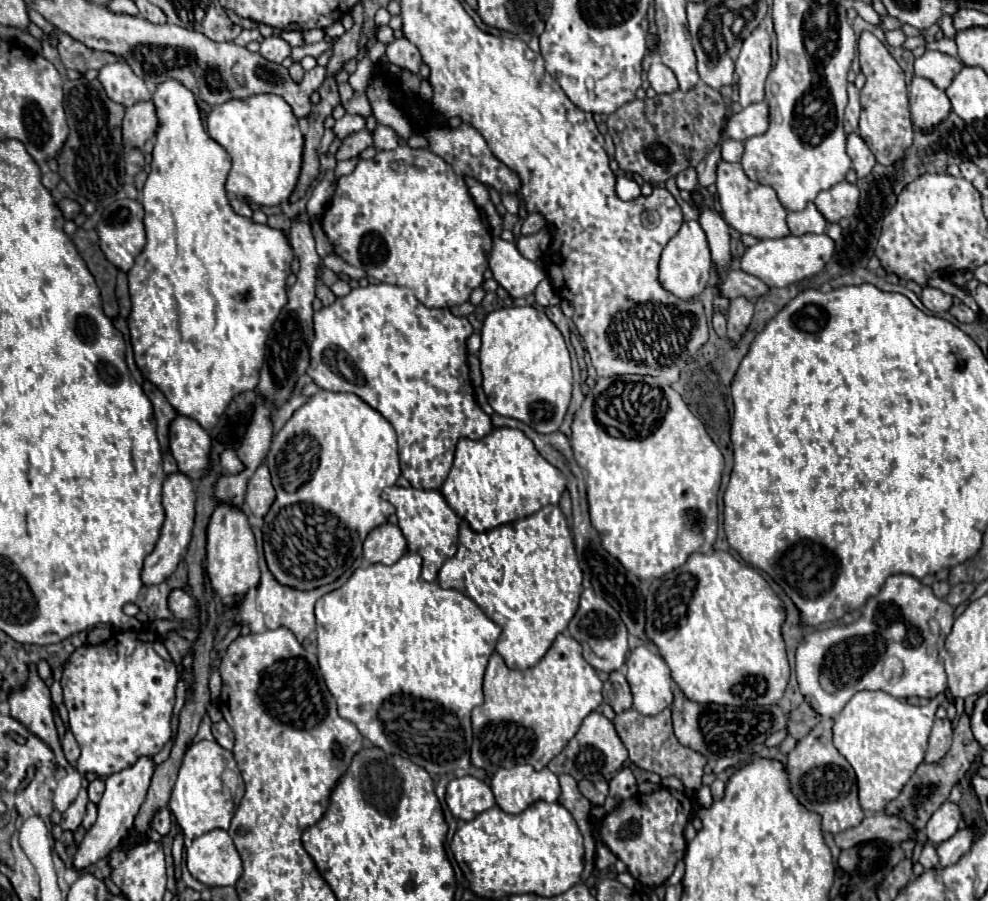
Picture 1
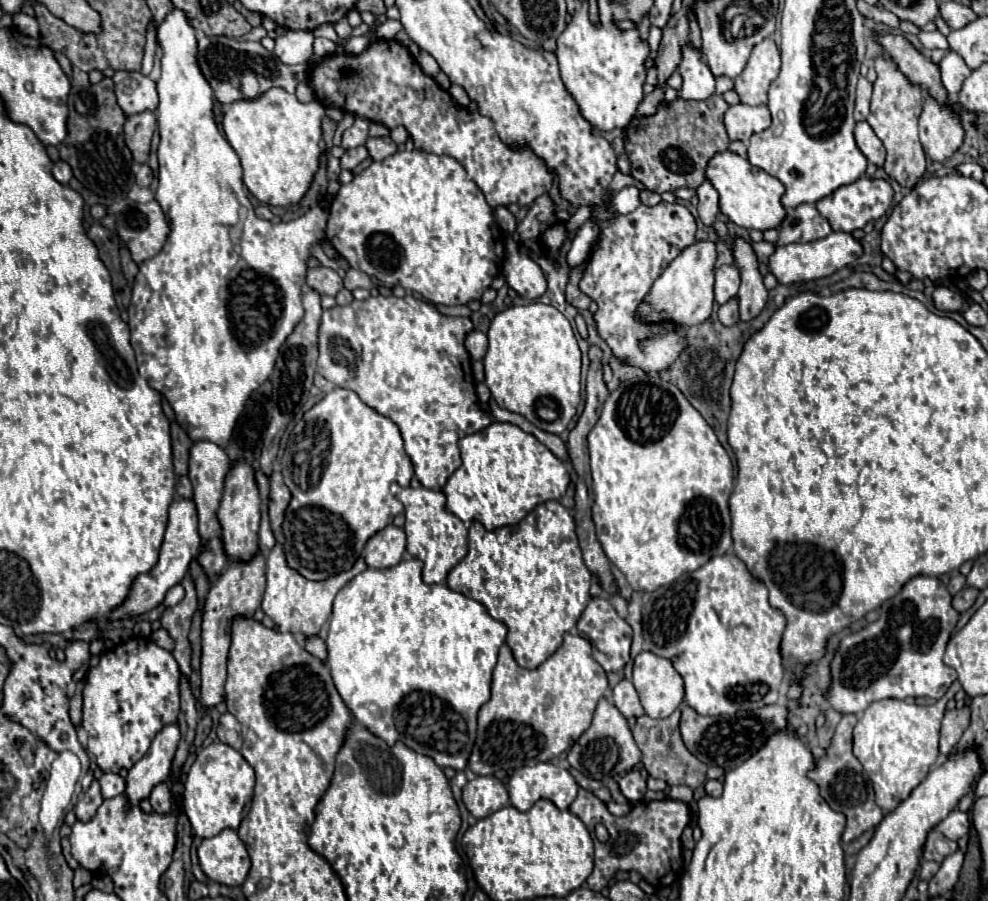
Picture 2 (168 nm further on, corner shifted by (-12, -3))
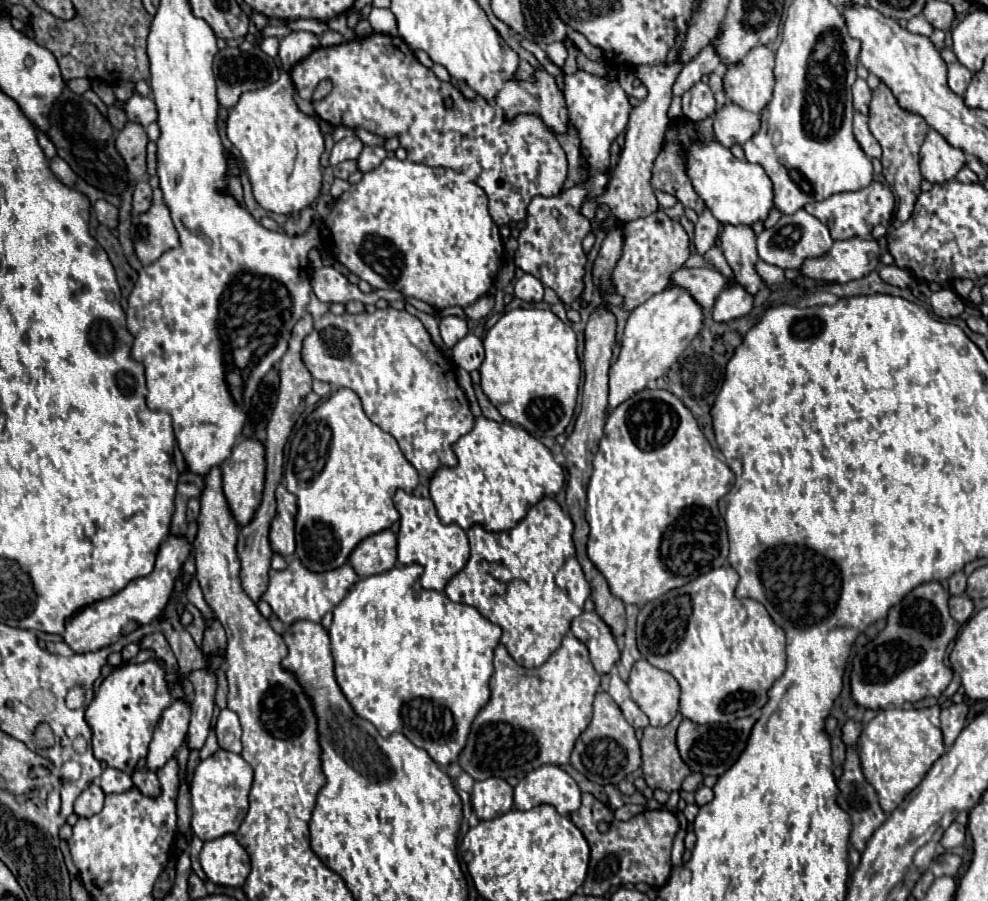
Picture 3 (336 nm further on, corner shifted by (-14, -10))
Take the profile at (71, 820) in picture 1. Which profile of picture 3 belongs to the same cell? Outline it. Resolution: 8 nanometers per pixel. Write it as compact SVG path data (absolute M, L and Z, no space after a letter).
M91 784L87 790L81 792L81 796L75 800L75 814L79 818L91 818L101 812L103 808L103 790L99 784Z

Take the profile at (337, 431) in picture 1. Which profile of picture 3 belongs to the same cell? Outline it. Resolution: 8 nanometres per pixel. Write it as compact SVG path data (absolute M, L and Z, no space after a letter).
M339 388L323 404L319 404L303 422L301 436L291 442L291 452L285 464L285 486L297 496L295 516L295 554L301 564L311 572L329 572L347 564L349 554L365 538L391 528L399 520L399 512L393 504L393 494L403 488L412 493L419 484L417 470L407 462L397 446L397 440L373 424L363 408L359 396L349 388Z

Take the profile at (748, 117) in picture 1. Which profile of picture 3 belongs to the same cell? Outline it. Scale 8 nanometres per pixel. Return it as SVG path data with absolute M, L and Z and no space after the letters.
M727 102L721 110L715 114L715 138L725 148L731 148L733 144L745 144L755 136L761 128L759 114L753 114L733 102Z

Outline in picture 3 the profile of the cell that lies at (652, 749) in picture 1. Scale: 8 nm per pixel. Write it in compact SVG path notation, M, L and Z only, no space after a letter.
M677 714L663 728L647 726L643 730L641 770L649 788L661 788L665 792L681 792L681 782L691 774L689 766L681 760L675 742L675 732L681 718L683 716Z

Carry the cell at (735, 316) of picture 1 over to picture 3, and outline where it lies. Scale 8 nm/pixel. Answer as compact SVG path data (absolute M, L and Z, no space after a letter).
M727 224L721 234L721 250L735 274L735 282L743 286L751 296L757 296L763 282L755 270L759 256L753 230L747 226Z

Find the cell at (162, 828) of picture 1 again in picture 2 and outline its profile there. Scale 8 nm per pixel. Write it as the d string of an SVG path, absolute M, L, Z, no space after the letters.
M159 783L149 793L149 803L157 813L169 813L171 811L171 791L167 783Z

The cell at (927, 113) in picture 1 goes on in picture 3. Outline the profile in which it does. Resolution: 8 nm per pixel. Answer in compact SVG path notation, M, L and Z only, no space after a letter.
M927 132L921 146L921 174L929 182L947 182L965 166L965 152L951 146L939 132Z

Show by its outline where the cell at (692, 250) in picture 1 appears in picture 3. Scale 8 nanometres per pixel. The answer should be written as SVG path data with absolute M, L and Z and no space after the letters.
M669 284L663 292L651 296L645 304L635 308L627 320L623 334L623 348L609 370L609 410L643 390L649 380L663 376L679 354L703 328L701 304L681 286Z

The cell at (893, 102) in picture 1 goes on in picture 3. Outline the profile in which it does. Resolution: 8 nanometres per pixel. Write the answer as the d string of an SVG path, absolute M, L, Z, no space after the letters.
M881 82L873 90L873 100L869 104L869 130L879 140L881 148L883 148L883 156L881 156L883 176L889 182L889 186L893 188L895 196L899 198L897 218L903 222L911 216L913 204L915 204L917 196L921 194L923 176L921 176L921 170L919 170L919 148L925 140L925 134L927 134L929 126L927 126L923 116L913 114L909 110L903 110L899 106L897 98L893 96L893 92Z

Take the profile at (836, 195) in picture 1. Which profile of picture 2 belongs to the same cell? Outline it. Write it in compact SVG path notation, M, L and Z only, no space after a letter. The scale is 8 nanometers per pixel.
M861 177L855 183L843 185L841 189L833 191L831 195L823 197L821 201L817 201L817 211L829 221L833 231L845 231L851 233L855 229L863 229L869 221L877 221L881 219L889 205L893 201L893 189L885 179L871 179L871 177Z

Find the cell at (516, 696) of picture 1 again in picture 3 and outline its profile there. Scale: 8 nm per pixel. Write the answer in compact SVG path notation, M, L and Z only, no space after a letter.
M567 634L561 642L561 648L551 654L551 658L541 668L523 668L519 666L507 652L503 644L495 648L495 672L491 676L491 700L477 714L471 726L471 734L465 750L459 756L459 766L473 776L475 780L487 778L507 778L507 776L523 776L533 772L543 764L569 764L569 756L575 740L591 722L593 700L601 684L601 676L595 672L589 650L575 636Z

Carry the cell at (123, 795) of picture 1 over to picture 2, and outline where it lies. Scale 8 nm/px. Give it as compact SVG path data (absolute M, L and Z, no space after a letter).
M177 723L165 725L165 729L161 729L161 733L157 733L157 737L151 741L151 747L145 753L145 757L137 761L137 765L133 765L133 769L127 775L125 789L125 795L131 805L139 805L141 799L149 797L151 789L157 783L169 777L171 761L177 751L179 739L181 739L179 725Z

